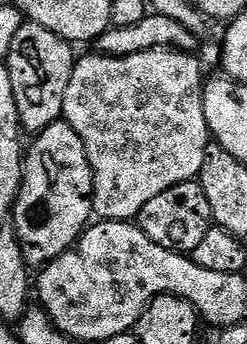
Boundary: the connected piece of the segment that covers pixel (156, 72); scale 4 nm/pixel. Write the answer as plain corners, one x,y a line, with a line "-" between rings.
149,50
123,58
107,58
97,52
91,52
87,58
79,57
74,63
72,80
68,80
68,92
64,92
64,108
62,118
72,128
76,128
76,136
84,140
84,148
88,152
88,164
94,173
94,214
107,222
124,222
137,219
139,212
148,204
148,200
156,200
160,192
168,192
176,184
195,181
201,175
206,159
206,150
212,145
212,135
204,116
204,77
202,66
194,59
195,55
181,50

